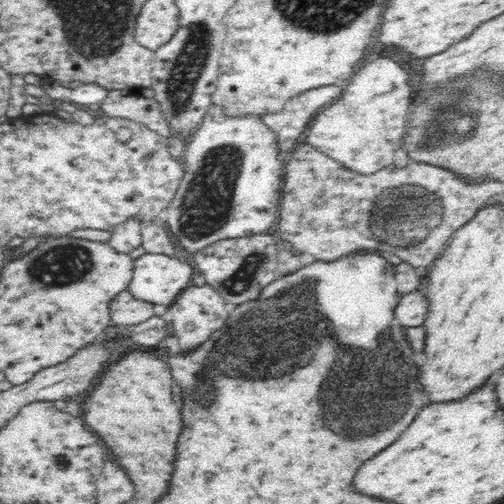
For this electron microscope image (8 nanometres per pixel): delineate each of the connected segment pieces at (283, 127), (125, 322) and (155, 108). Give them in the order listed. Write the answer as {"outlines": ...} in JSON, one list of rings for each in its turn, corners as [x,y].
{"outlines":[[[[341,84],[318,87],[288,99],[280,112],[261,116],[263,123],[276,135],[282,152],[280,160],[290,160],[290,150],[310,120],[320,112],[320,108],[334,102],[341,94]]],[[[128,290],[115,296],[109,309],[112,326],[119,328],[140,324],[154,316],[154,304],[134,298]]],[[[129,89],[108,90],[107,97],[99,104],[101,112],[106,112],[111,117],[142,123],[151,128],[166,138],[168,152],[172,157],[180,158],[186,141],[171,134],[170,125],[167,124],[158,101],[129,91]]]]}

